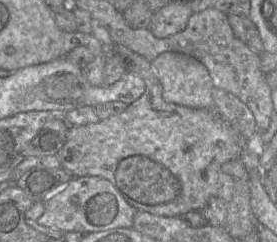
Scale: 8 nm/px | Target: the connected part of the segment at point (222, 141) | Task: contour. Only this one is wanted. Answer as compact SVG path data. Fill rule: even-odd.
M112 46L112 53L117 54L123 59L128 72L139 75L145 82L143 95L128 105L126 109L116 115L99 120L97 123L90 123L82 126L69 126L66 140L63 147L57 153L61 168L68 172L73 178L77 177L101 177L112 183L122 197L135 209L145 211L157 216L179 217L189 211L201 211L207 202L217 196L219 172L221 166L231 160L239 159L244 152L244 140L239 136L235 129L225 120L217 115L213 109L195 109L174 103L167 103L162 98L162 85L159 82L149 61L141 55L131 51L124 46Z

